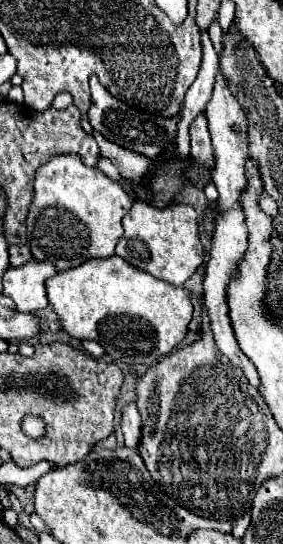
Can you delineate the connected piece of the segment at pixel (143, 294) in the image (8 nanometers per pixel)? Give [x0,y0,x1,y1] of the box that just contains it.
[46,256,192,366]

